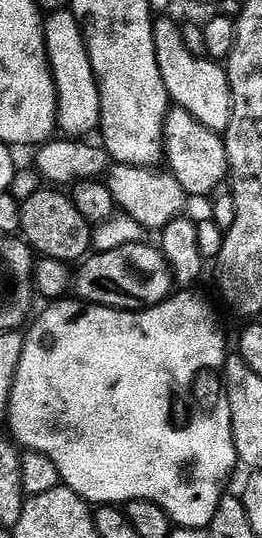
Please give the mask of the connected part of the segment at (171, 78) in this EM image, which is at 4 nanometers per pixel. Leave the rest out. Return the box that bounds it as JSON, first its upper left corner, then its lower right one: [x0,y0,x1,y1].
[153,16,233,135]

